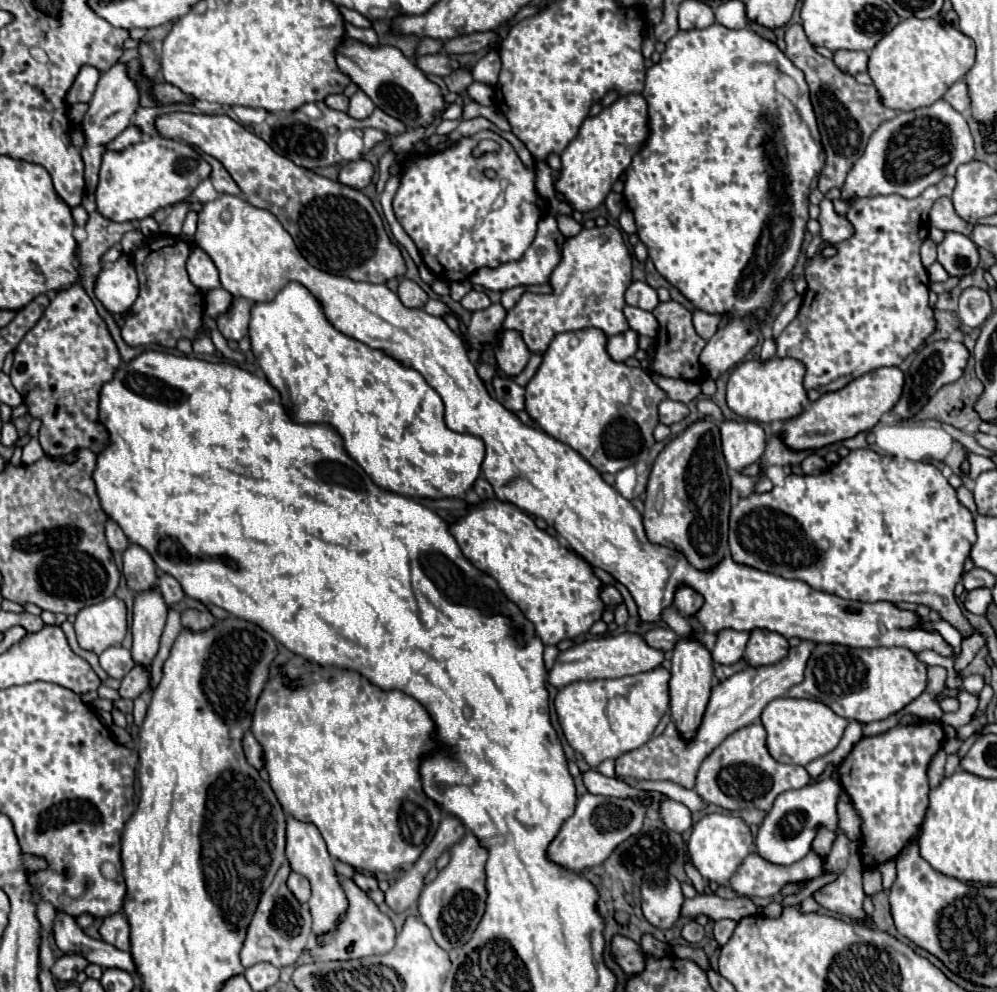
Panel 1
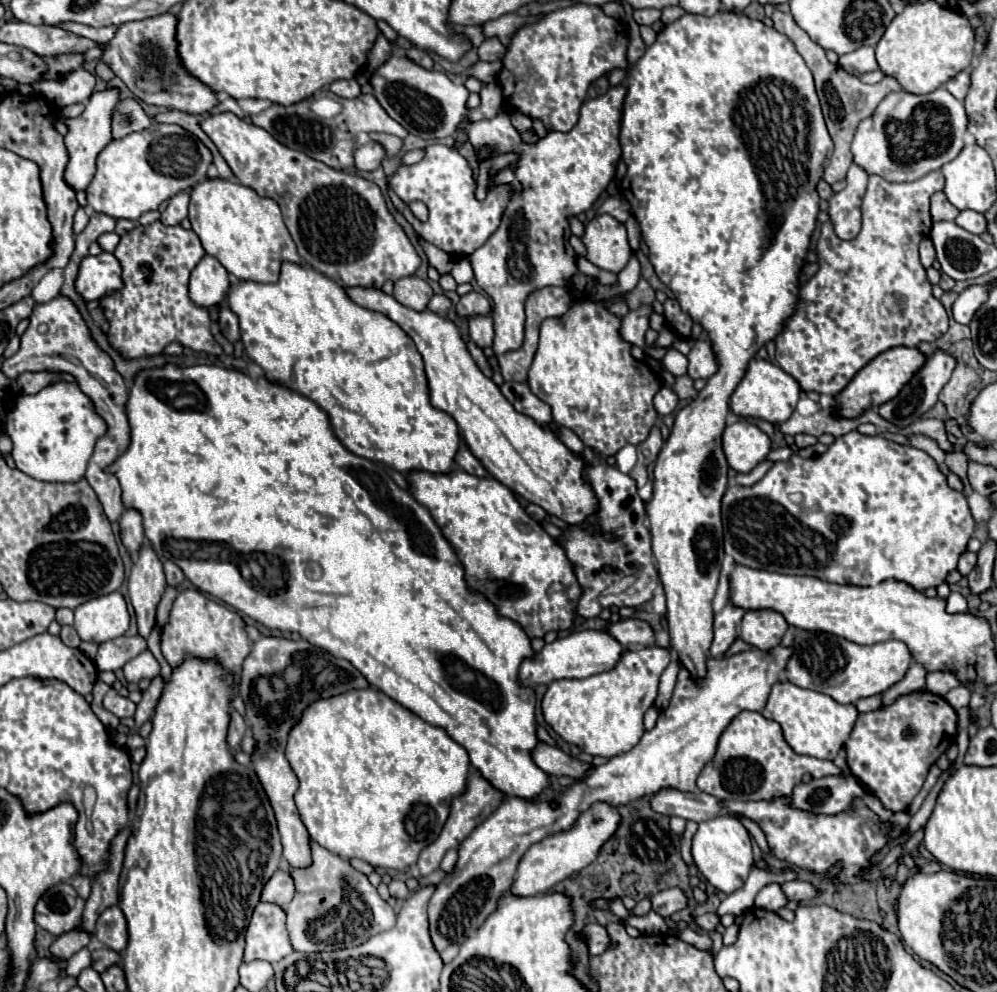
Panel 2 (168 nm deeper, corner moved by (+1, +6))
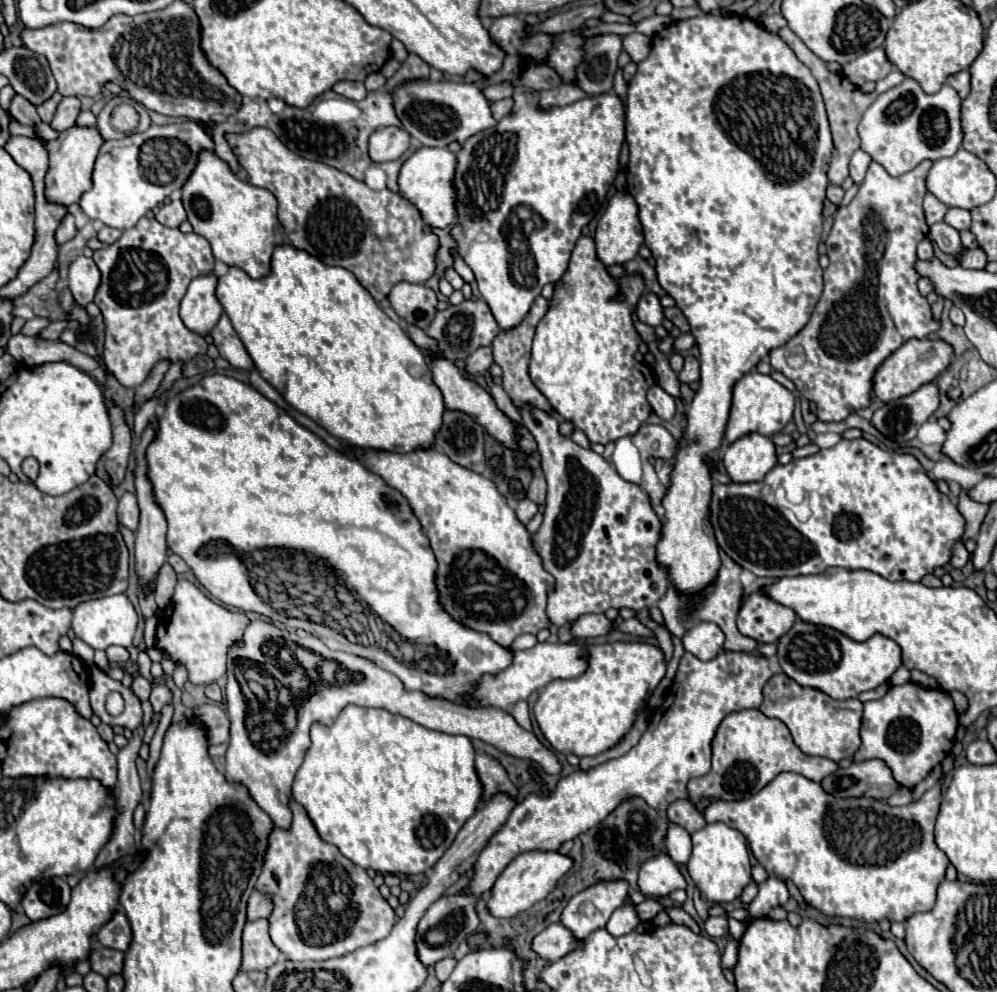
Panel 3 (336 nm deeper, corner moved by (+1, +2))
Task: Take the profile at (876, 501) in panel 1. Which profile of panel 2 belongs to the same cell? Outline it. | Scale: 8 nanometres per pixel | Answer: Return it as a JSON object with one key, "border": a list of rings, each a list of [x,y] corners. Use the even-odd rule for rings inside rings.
{"border":[[[851,431],[849,435],[837,437],[835,443],[827,449],[827,453],[823,453],[819,457],[805,459],[799,455],[791,455],[791,459],[787,459],[787,461],[773,463],[773,467],[767,471],[767,475],[751,487],[729,487],[727,493],[723,495],[721,507],[723,507],[723,529],[725,529],[725,553],[731,555],[735,559],[735,563],[741,563],[741,565],[747,565],[753,569],[787,573],[787,575],[811,575],[811,577],[817,577],[827,583],[857,585],[857,587],[877,585],[887,579],[903,581],[903,583],[911,585],[915,591],[939,587],[941,583],[945,583],[947,575],[957,567],[959,557],[967,551],[967,541],[973,537],[975,525],[977,525],[971,515],[965,495],[959,491],[953,491],[947,485],[947,477],[939,471],[933,457],[929,457],[927,453],[923,453],[911,445],[899,445],[899,443],[887,441],[883,437],[867,437],[867,435],[861,435],[859,431]],[[793,493],[801,493],[803,503],[793,503],[789,497]]]}

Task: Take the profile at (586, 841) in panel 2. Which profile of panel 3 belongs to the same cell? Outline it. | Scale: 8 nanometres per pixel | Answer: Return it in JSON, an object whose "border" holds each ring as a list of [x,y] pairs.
{"border":[[[529,851],[525,855],[519,855],[505,867],[505,871],[497,877],[495,885],[489,891],[487,899],[487,909],[493,917],[513,917],[521,911],[527,911],[533,907],[537,901],[545,899],[549,891],[557,885],[559,877],[565,875],[571,869],[573,861],[567,855],[559,855],[557,851],[543,853],[543,851]]]}

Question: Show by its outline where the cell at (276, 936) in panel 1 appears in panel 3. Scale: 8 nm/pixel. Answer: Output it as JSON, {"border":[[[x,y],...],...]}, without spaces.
{"border":[[[257,919],[253,923],[245,923],[241,971],[267,971],[279,957],[281,951],[277,951],[269,939],[269,921]]]}

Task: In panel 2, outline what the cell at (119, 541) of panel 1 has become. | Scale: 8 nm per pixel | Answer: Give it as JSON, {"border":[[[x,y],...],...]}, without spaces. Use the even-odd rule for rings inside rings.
{"border":[[[57,295],[55,299],[41,303],[33,309],[33,315],[29,319],[27,331],[21,335],[21,347],[19,351],[3,361],[3,373],[11,379],[17,379],[21,373],[39,373],[39,371],[49,371],[49,373],[69,373],[75,377],[75,383],[79,389],[91,399],[97,415],[107,423],[107,431],[101,439],[95,443],[95,451],[91,455],[85,479],[91,483],[93,491],[97,493],[103,511],[109,519],[109,523],[115,523],[121,519],[125,507],[121,503],[121,487],[117,479],[109,473],[103,473],[109,463],[113,463],[121,451],[129,445],[129,423],[125,415],[125,395],[127,395],[127,385],[123,377],[117,373],[113,359],[99,347],[99,343],[93,339],[85,319],[81,317],[77,305],[65,297]],[[39,323],[47,323],[49,331],[41,335],[37,331]]]}

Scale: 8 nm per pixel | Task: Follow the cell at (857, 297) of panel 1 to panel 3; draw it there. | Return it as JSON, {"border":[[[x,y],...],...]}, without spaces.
{"border":[[[927,159],[913,171],[891,177],[879,163],[871,161],[865,179],[859,185],[859,193],[849,205],[839,207],[835,213],[831,233],[825,241],[831,263],[823,271],[825,287],[809,323],[785,345],[769,353],[771,367],[791,379],[801,397],[817,403],[817,419],[823,423],[843,421],[853,411],[869,407],[873,399],[873,375],[877,367],[905,341],[913,337],[925,339],[939,329],[939,323],[933,321],[931,305],[917,289],[919,275],[913,271],[917,243],[929,233],[921,205],[923,195],[927,193],[925,171],[929,171],[929,167],[931,161]]]}

